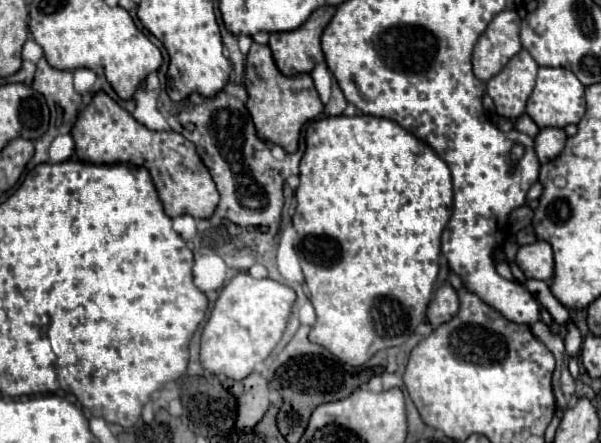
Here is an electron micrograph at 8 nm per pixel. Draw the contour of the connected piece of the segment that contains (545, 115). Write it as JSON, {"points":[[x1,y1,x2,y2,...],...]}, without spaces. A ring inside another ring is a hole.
{"points":[[539,67,537,85,527,101,527,115,543,127,565,127,569,123,579,123,585,115,585,87,573,75,573,71,563,67]]}

